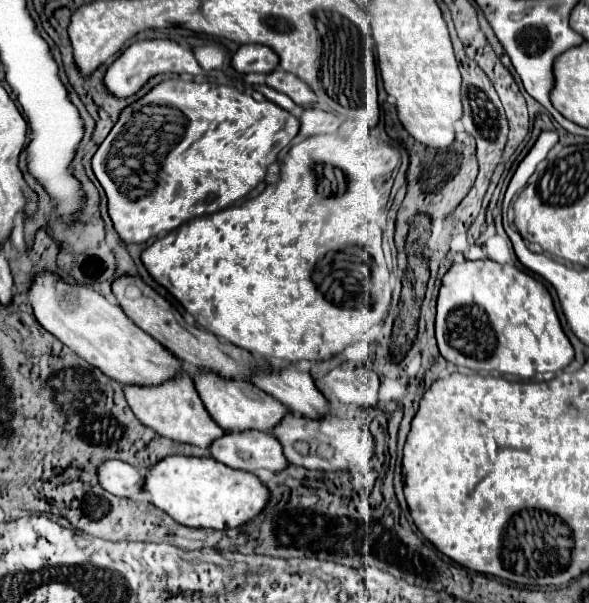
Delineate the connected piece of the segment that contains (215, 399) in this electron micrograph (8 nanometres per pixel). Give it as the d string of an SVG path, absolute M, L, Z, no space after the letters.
M201 369L201 373L197 373L197 377L193 377L193 379L195 379L193 383L199 391L199 397L205 403L205 409L215 419L215 423L219 427L223 427L225 431L251 431L251 429L273 431L275 425L287 415L287 409L281 405L281 401L277 401L269 393L261 391L253 383L221 379L219 375L209 373L205 369Z

